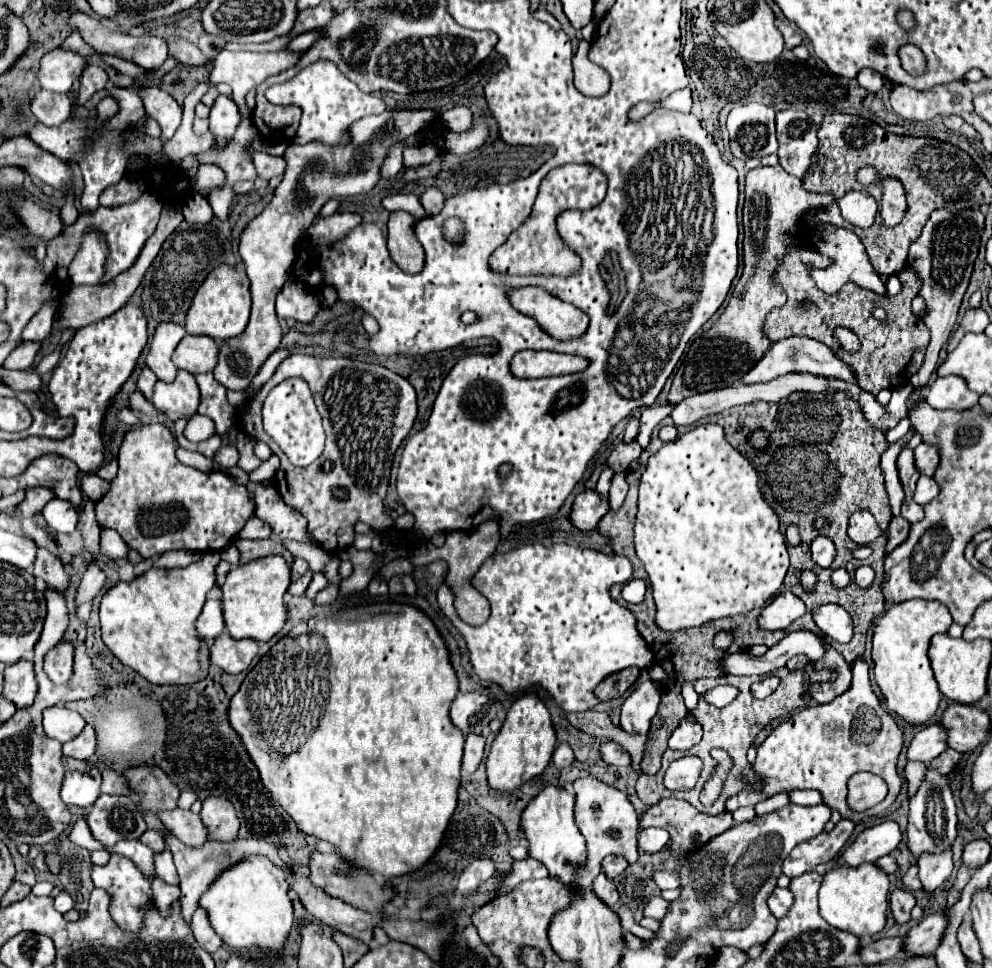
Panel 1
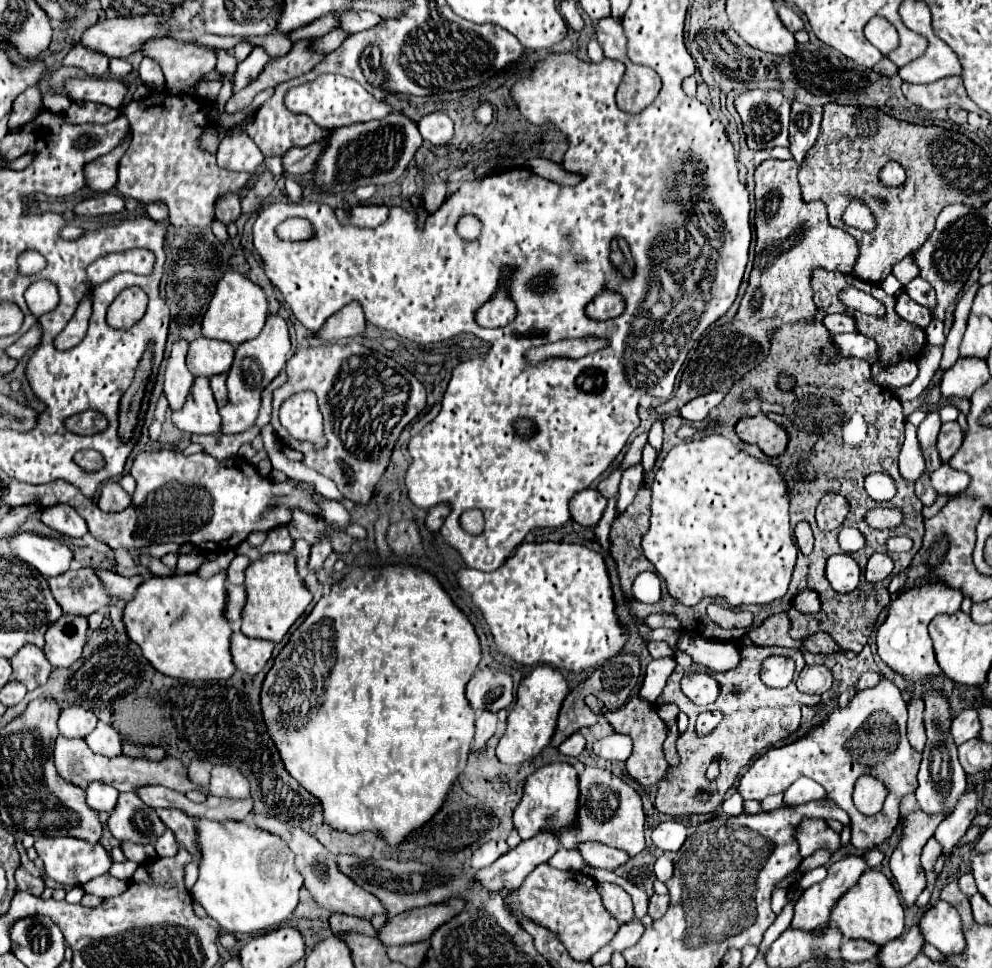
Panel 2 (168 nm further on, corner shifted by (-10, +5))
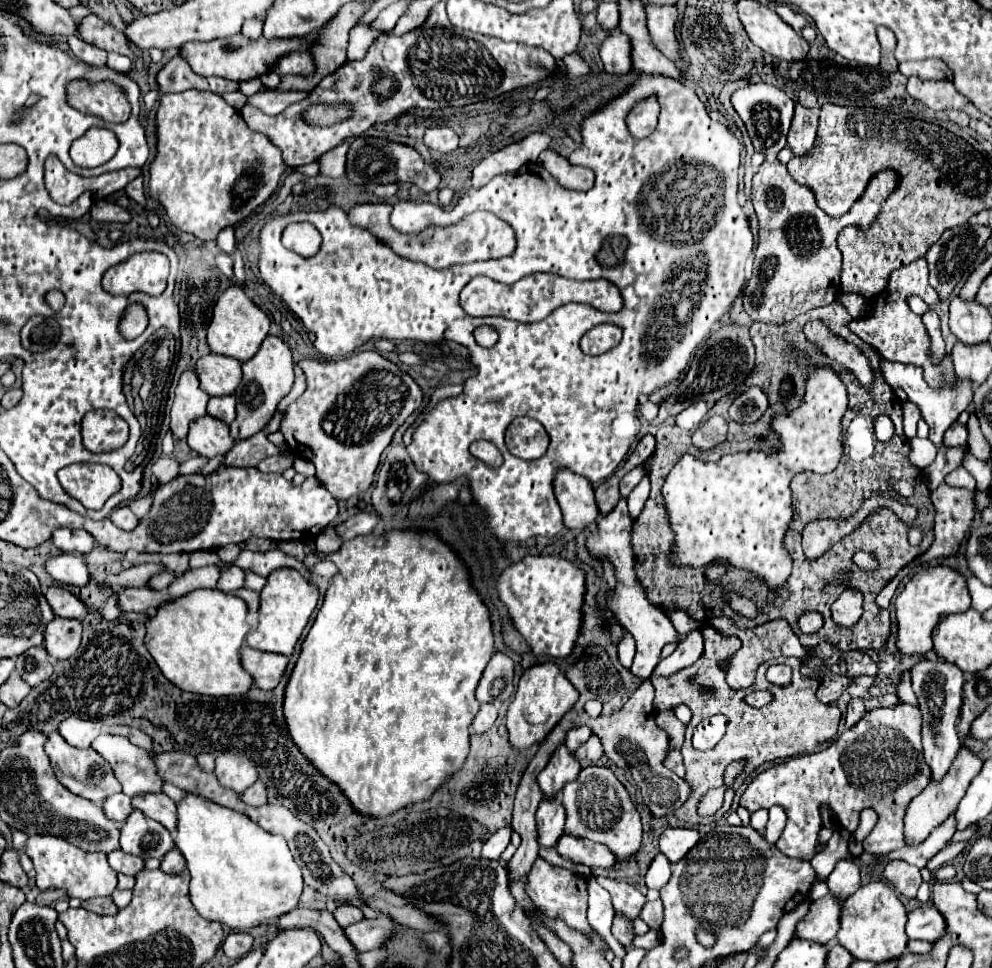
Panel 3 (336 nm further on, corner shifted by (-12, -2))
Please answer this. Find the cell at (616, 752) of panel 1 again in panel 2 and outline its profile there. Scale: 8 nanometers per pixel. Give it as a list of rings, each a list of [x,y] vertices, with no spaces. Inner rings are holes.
[[[613,732],[593,744],[593,752],[605,760],[627,760],[631,756],[631,740],[625,734]]]

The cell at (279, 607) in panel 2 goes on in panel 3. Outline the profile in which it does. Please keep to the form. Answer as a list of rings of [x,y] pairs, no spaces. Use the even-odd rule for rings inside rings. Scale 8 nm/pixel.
[[[277,569],[267,577],[267,585],[261,591],[261,607],[259,607],[259,627],[247,635],[247,645],[259,651],[271,651],[281,655],[291,655],[313,609],[317,607],[319,589],[311,581],[307,581],[295,569]]]

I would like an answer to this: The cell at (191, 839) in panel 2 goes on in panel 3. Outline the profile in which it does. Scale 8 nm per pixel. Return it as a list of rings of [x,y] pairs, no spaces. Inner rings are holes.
[[[147,793],[133,797],[133,807],[143,811],[149,819],[159,821],[171,835],[175,835],[177,817],[175,817],[175,803],[165,793]]]

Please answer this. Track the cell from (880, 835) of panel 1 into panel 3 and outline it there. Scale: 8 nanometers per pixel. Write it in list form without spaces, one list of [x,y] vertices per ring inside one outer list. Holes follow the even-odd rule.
[[[829,893],[823,899],[817,899],[803,921],[797,923],[795,937],[815,941],[815,943],[831,943],[839,929],[839,915],[841,905],[835,903],[833,895]]]

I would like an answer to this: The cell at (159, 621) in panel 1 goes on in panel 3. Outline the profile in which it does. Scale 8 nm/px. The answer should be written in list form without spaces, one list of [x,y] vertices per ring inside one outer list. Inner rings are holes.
[[[197,589],[181,599],[165,603],[157,609],[157,615],[147,623],[147,649],[163,675],[183,691],[213,695],[213,697],[227,697],[227,695],[241,695],[253,687],[253,677],[241,665],[241,645],[245,635],[249,633],[249,625],[245,623],[247,605],[243,599],[235,595],[227,595],[217,589]]]

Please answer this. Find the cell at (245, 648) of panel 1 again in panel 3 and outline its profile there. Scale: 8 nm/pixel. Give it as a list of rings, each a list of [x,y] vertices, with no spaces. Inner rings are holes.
[[[251,647],[241,649],[241,663],[247,673],[253,675],[255,685],[263,691],[271,691],[279,685],[281,677],[285,675],[289,657],[277,653],[263,653]]]

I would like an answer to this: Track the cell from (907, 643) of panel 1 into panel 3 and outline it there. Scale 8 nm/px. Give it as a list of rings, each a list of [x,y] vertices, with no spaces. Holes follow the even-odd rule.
[[[947,565],[921,569],[909,579],[909,583],[897,595],[895,601],[897,623],[899,623],[899,635],[897,635],[899,651],[905,655],[925,655],[933,647],[931,633],[939,623],[939,619],[951,613],[963,613],[969,607],[971,607],[971,595],[967,591],[967,579],[959,571]]]

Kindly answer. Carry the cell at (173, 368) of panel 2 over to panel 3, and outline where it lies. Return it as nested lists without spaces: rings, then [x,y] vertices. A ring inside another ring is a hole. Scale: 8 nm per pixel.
[[[185,371],[175,389],[175,399],[171,407],[171,433],[173,439],[185,439],[187,427],[197,417],[207,413],[209,395],[201,391],[199,379],[193,371]]]

